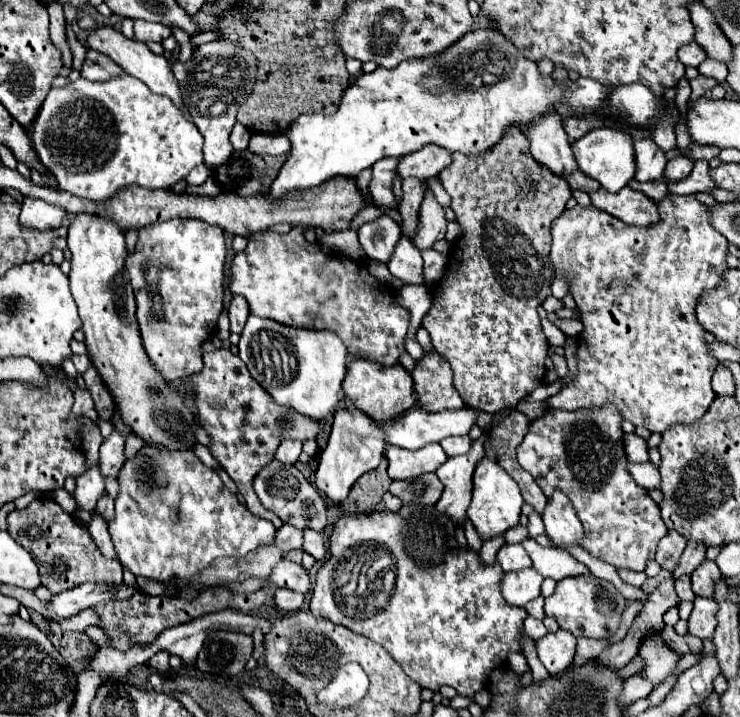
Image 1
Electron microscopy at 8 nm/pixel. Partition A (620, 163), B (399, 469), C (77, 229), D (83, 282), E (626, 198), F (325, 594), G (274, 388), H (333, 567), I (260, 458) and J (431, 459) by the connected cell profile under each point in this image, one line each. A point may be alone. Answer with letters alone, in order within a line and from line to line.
A
B J
C D
E
F H
G
I

